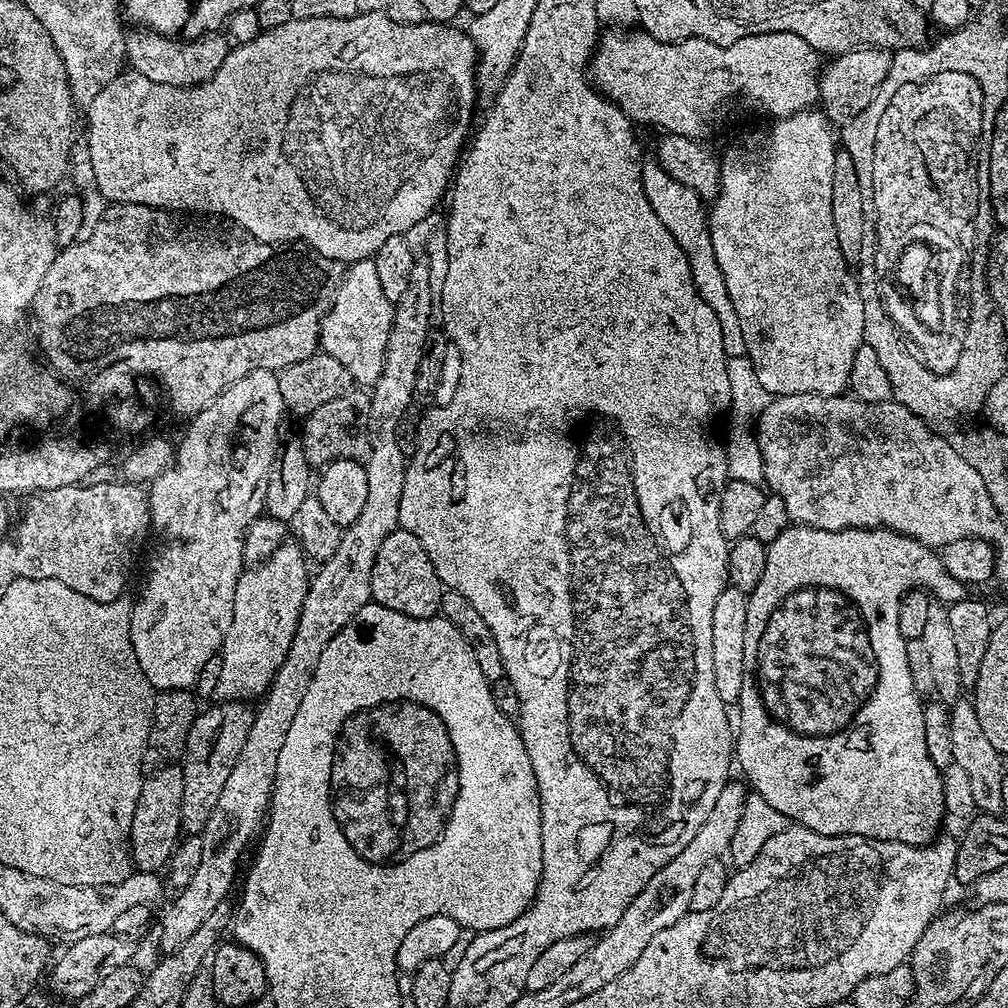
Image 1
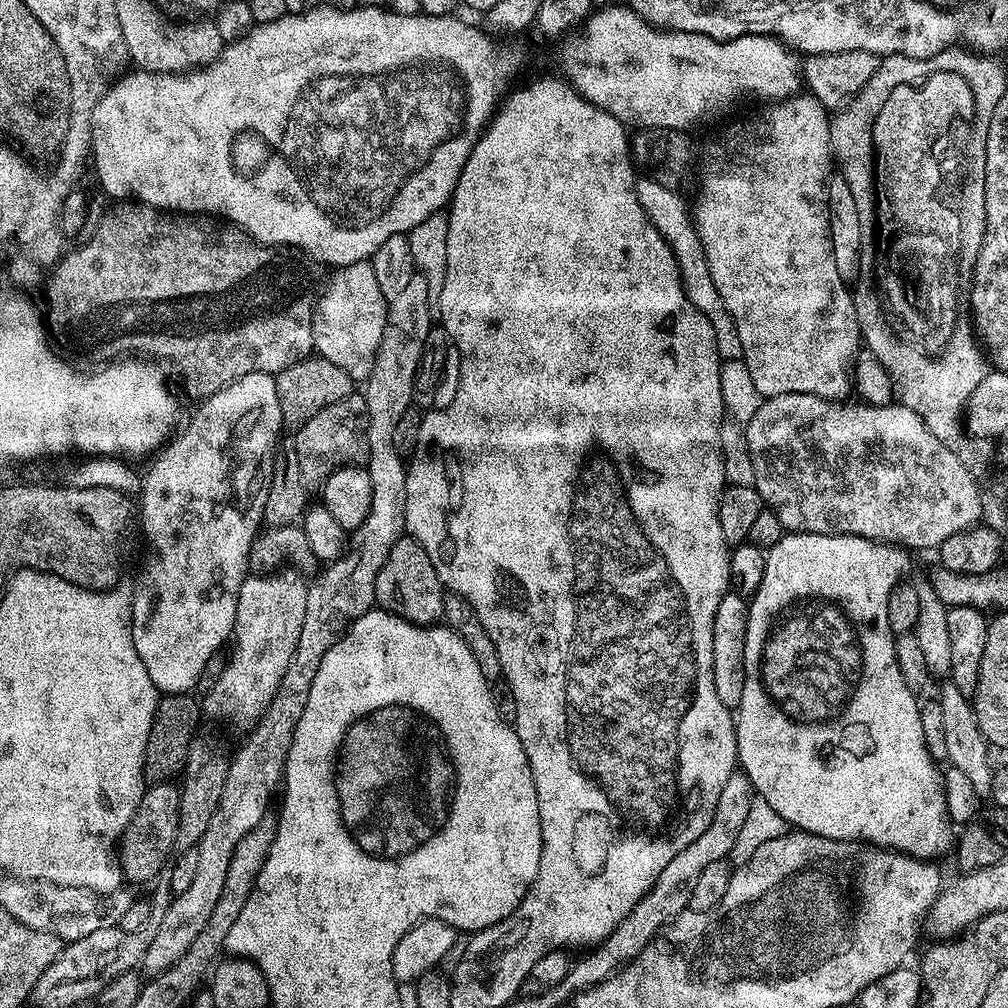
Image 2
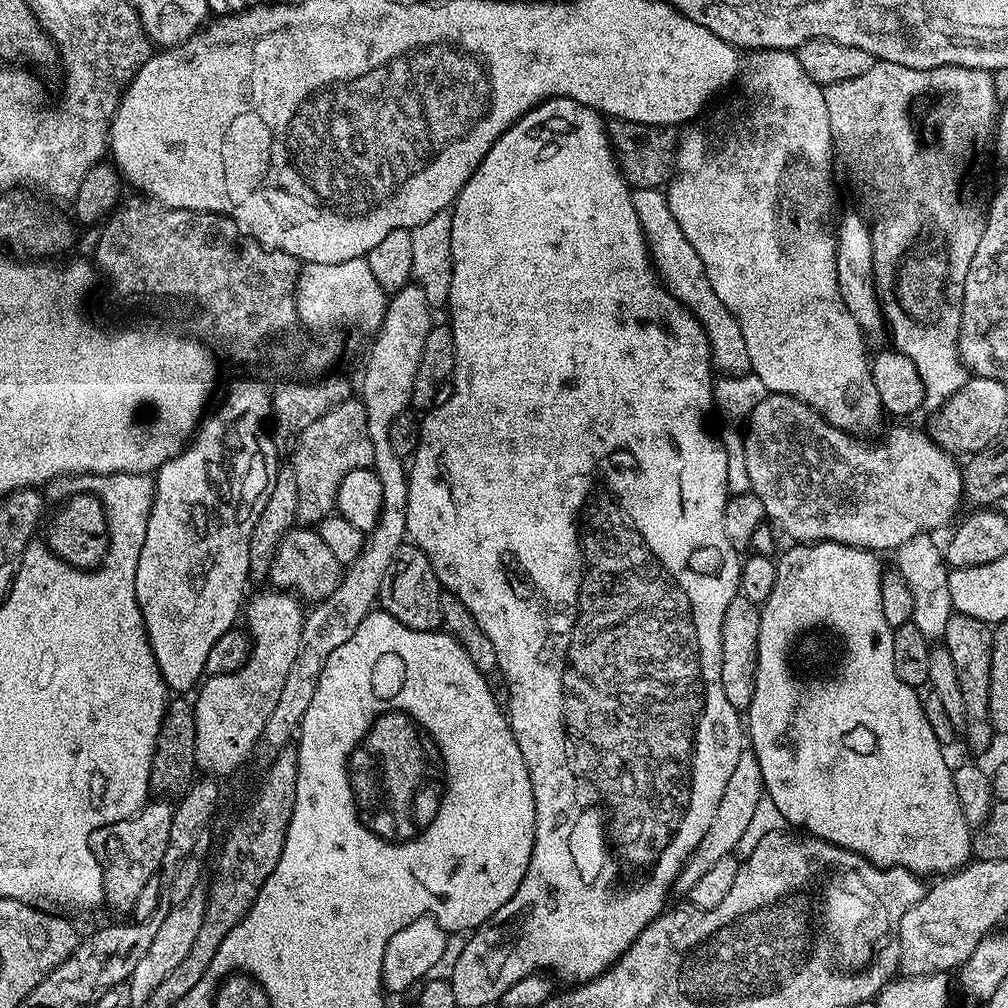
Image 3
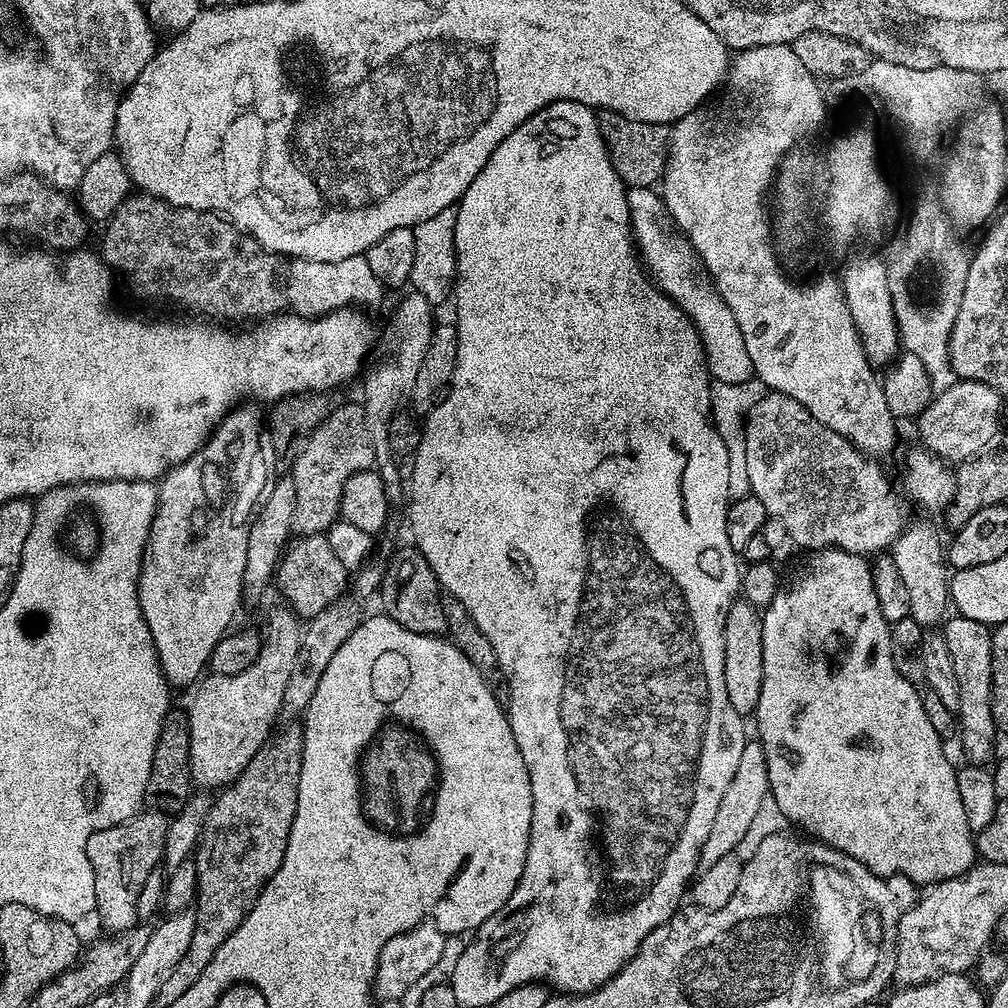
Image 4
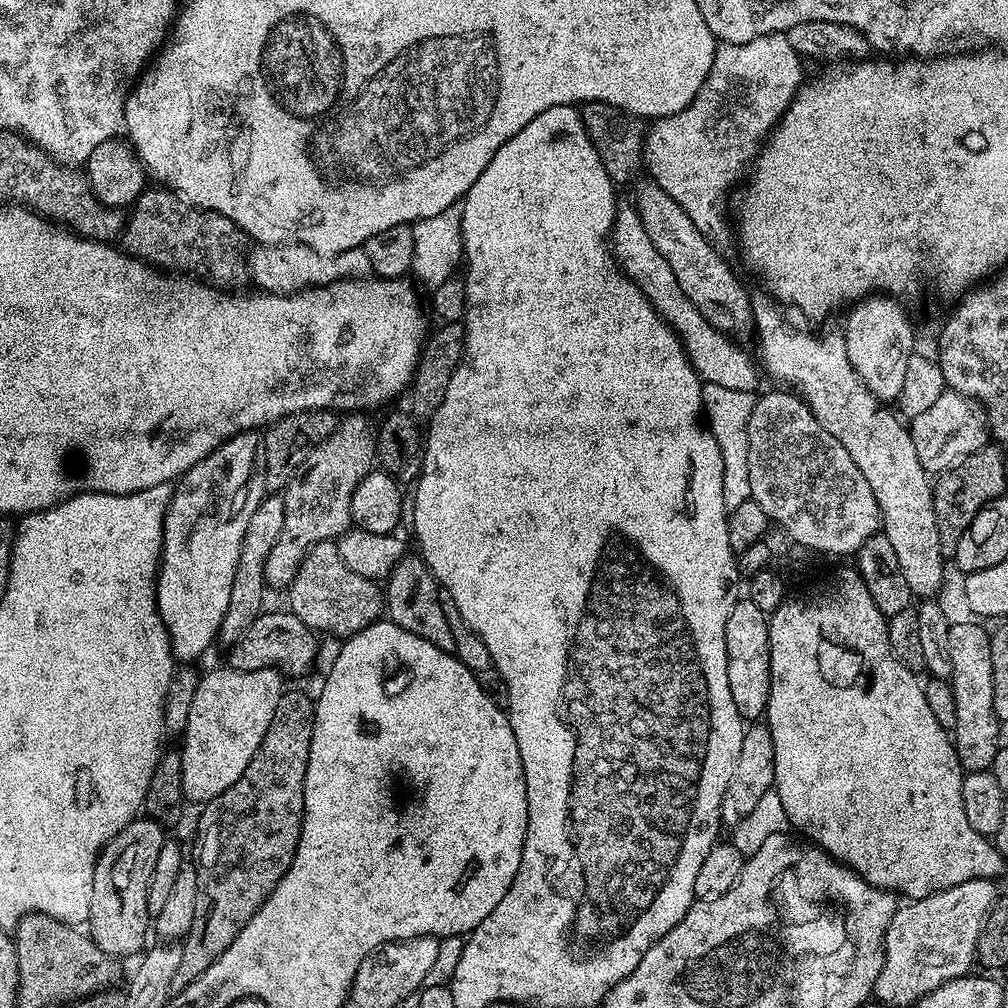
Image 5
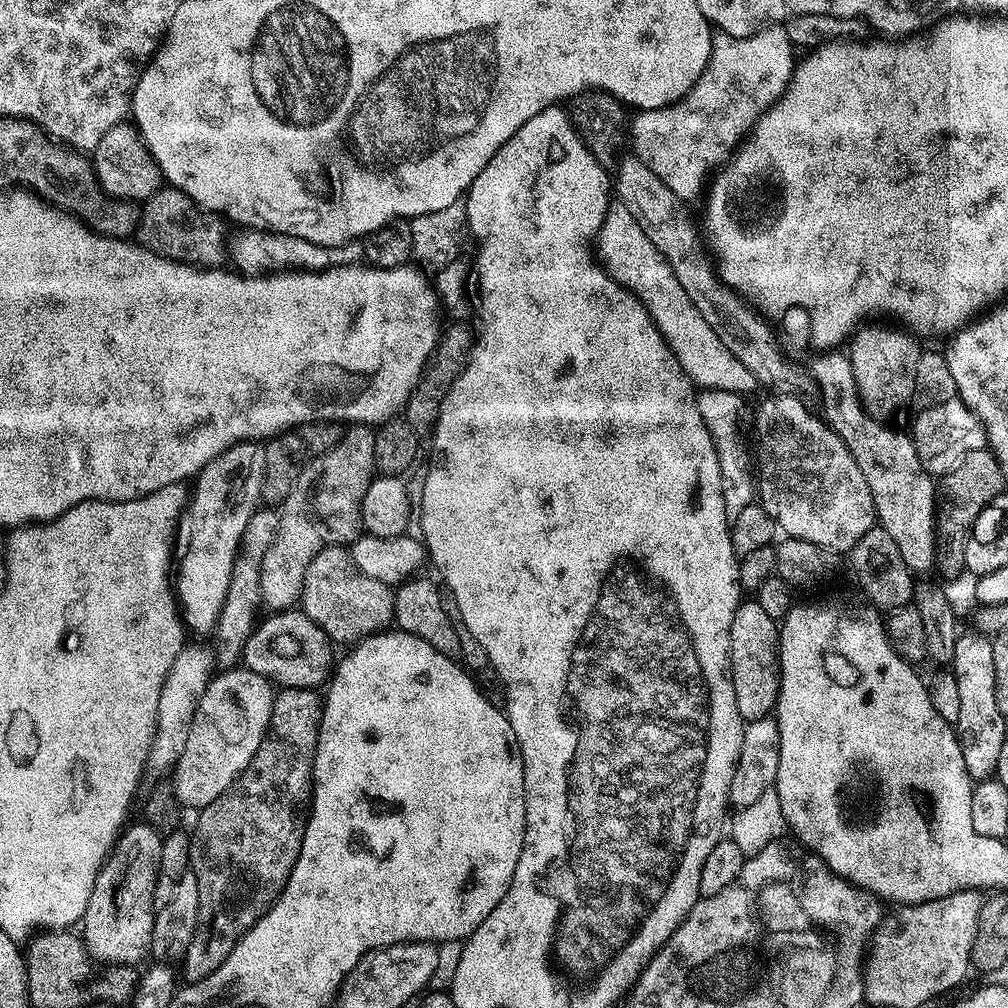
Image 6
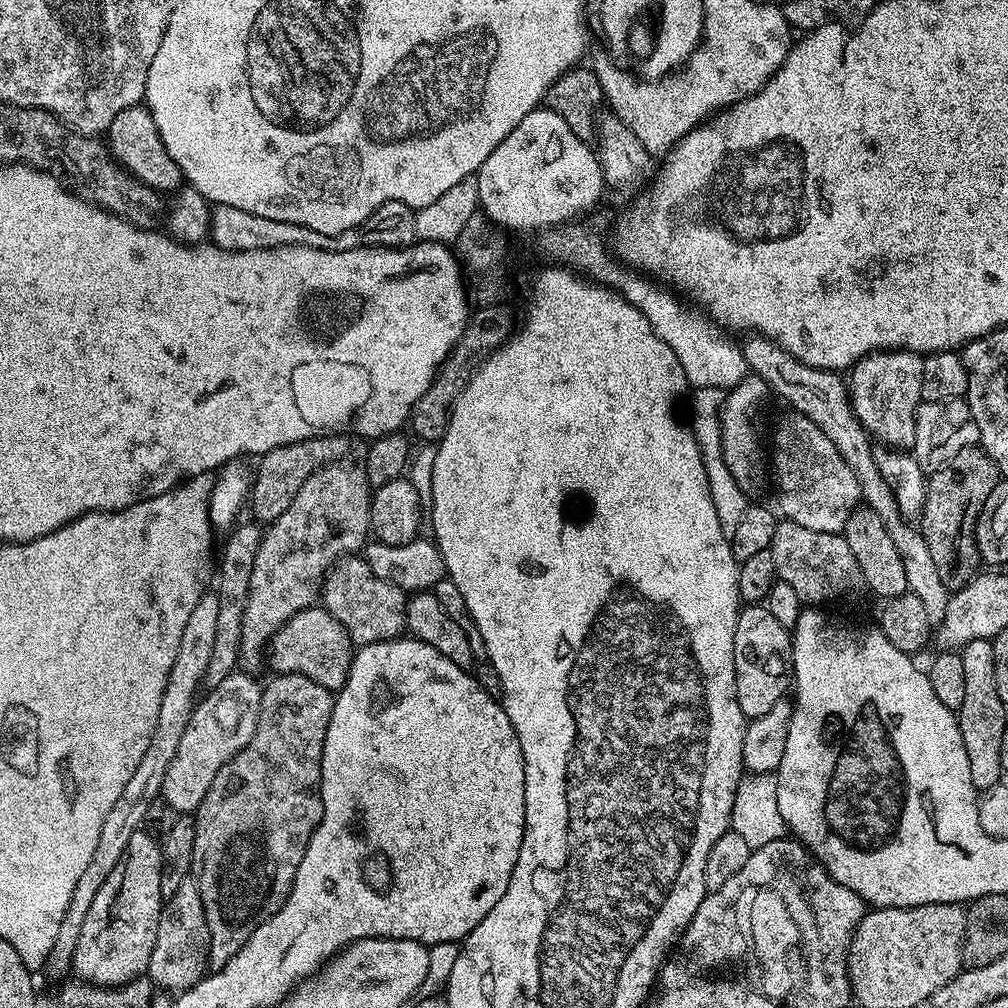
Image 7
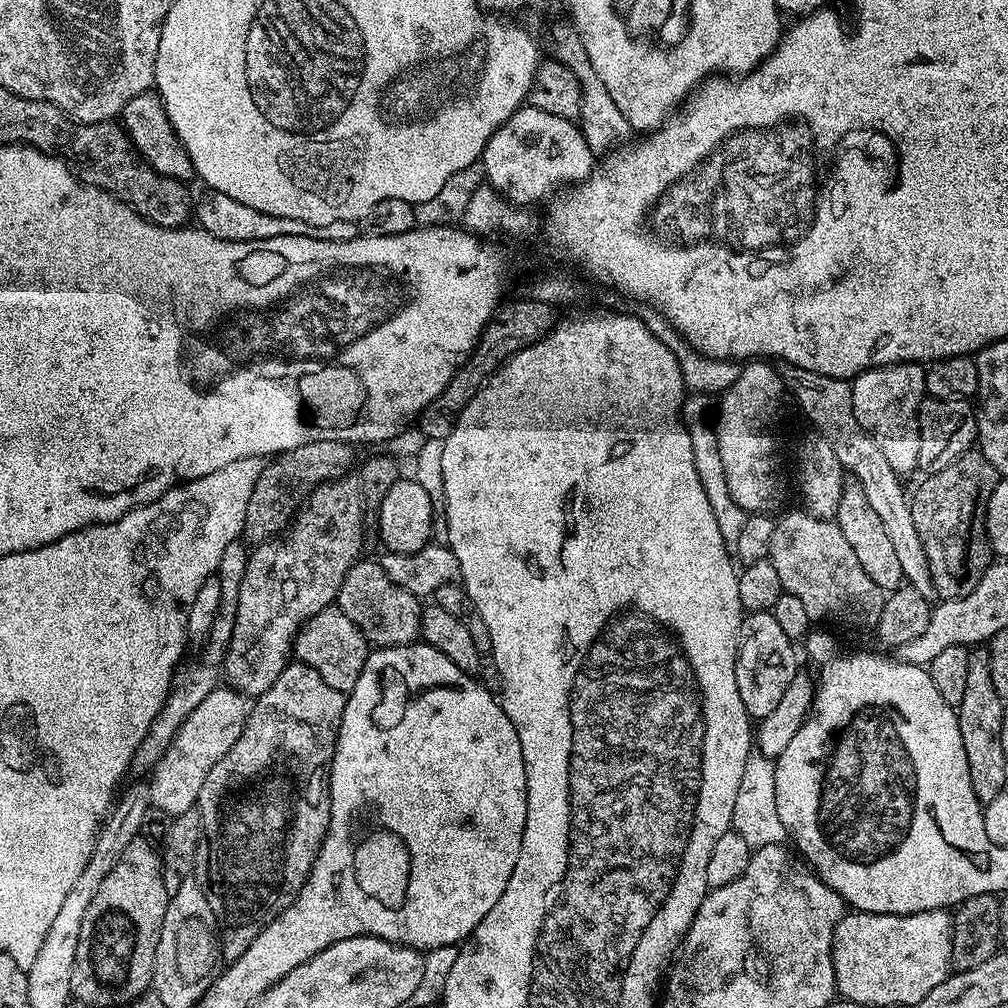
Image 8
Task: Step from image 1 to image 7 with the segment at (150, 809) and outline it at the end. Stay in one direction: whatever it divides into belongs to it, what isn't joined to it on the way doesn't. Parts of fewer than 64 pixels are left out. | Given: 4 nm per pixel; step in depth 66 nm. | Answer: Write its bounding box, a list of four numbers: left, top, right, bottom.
[71,830,166,988]

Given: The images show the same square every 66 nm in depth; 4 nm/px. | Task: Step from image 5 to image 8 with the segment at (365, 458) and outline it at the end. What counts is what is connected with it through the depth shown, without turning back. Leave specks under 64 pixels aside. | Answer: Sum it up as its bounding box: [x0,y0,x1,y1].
[223,478,366,698]

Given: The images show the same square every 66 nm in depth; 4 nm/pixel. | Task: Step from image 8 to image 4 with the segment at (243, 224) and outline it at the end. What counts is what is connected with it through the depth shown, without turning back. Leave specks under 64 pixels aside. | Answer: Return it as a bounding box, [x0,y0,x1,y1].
[286,255,386,316]

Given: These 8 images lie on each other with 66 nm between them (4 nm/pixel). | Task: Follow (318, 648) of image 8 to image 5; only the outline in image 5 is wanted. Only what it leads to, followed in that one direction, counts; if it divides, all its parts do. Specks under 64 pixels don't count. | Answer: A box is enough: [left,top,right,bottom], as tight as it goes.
[226,610,317,677]

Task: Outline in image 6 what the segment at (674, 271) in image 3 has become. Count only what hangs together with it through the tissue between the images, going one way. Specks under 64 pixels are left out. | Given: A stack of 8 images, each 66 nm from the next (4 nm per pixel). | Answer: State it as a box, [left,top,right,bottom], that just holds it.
[594,199,757,394]

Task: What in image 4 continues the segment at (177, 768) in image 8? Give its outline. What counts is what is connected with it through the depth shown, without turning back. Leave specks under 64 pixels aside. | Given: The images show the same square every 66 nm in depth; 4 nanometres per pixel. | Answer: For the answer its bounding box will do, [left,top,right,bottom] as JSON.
[186,606,302,790]

